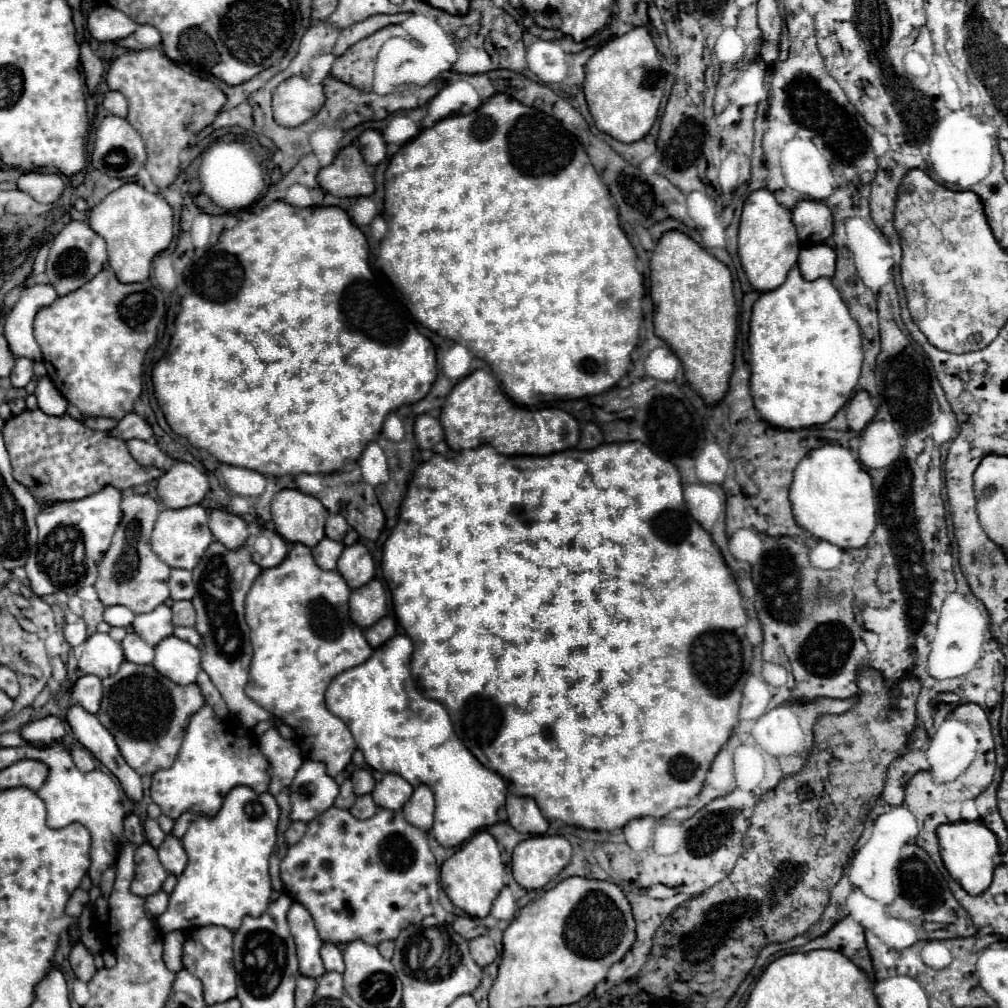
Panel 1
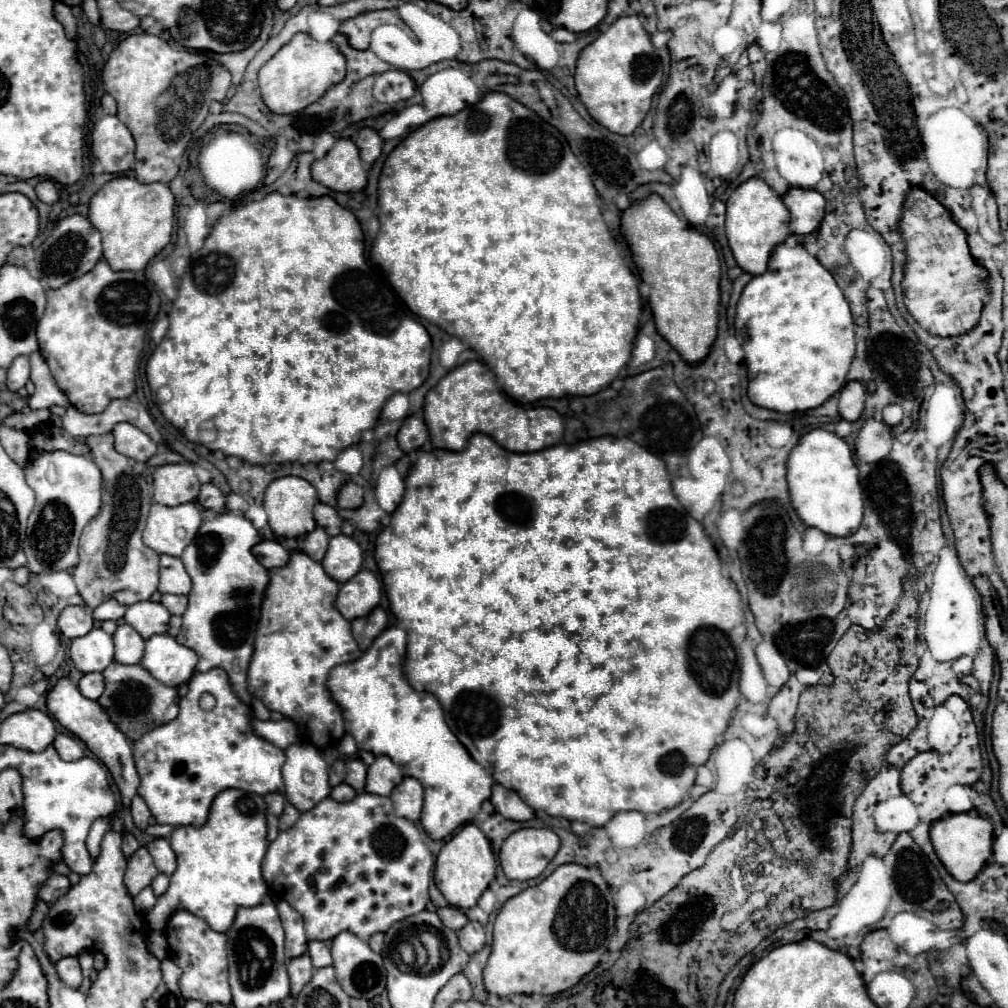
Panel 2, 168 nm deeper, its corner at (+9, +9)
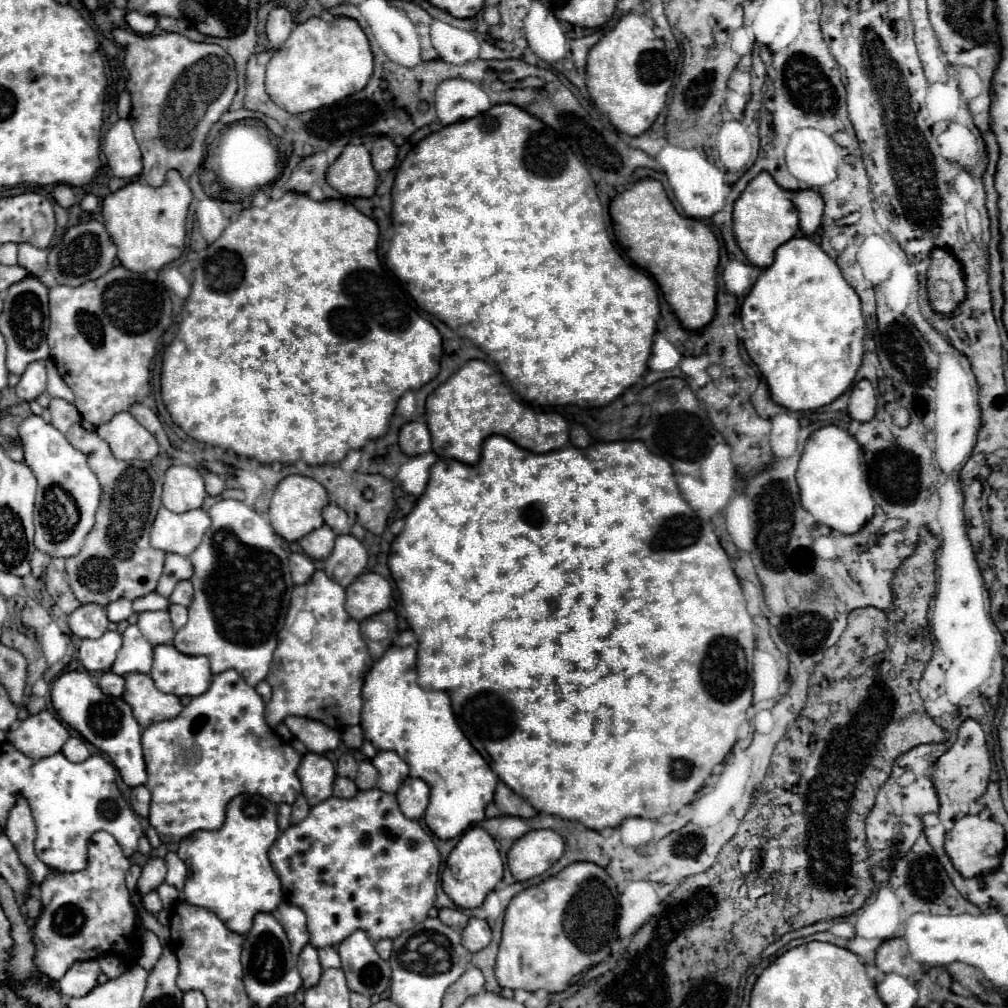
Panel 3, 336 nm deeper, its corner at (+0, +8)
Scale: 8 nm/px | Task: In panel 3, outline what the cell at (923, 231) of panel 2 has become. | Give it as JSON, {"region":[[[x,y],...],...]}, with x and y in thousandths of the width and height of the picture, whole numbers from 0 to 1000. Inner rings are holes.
{"region":[[[927,248],[925,250],[925,264],[921,268],[921,292],[923,298],[927,302],[927,306],[935,312],[942,312],[950,300],[956,296],[956,274],[954,274],[954,266],[950,262],[950,258],[944,256],[942,248]]]}

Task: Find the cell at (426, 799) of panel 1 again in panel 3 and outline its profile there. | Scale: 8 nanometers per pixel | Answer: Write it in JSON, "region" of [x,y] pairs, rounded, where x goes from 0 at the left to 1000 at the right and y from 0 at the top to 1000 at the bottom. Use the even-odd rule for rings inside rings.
{"region":[[[403,772],[399,776],[399,782],[395,782],[395,786],[393,786],[393,792],[395,792],[397,804],[401,810],[417,813],[425,800],[427,782],[417,772]]]}

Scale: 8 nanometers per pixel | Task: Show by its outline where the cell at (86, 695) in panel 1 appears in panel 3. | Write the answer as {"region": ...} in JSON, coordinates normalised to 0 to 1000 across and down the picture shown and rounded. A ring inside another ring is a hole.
{"region":[[[103,667],[101,671],[99,671],[99,675],[97,675],[97,681],[105,687],[105,688],[109,688],[109,690],[121,690],[121,687],[123,687],[123,673],[121,671],[115,671],[113,667]]]}

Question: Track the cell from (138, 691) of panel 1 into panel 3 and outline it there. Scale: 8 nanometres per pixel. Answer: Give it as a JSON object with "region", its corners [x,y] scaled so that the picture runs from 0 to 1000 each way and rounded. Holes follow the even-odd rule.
{"region":[[[125,669],[125,685],[121,692],[131,700],[133,712],[141,722],[147,718],[177,710],[181,698],[177,690],[159,687],[147,669]]]}

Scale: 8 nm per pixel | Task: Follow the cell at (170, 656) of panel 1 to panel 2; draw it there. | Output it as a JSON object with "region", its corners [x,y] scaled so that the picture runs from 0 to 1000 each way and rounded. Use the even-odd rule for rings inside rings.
{"region":[[[152,630],[144,636],[140,660],[160,678],[176,682],[189,674],[195,660],[195,648],[178,640],[170,630]]]}

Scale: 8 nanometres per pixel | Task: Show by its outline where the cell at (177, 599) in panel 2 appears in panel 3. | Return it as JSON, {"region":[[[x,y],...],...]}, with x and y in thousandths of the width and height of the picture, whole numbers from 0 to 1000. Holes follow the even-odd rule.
{"region":[[[179,575],[169,591],[169,597],[171,599],[181,599],[181,601],[187,601],[190,597],[190,591],[192,591],[192,585],[190,585],[190,579],[187,575]]]}

